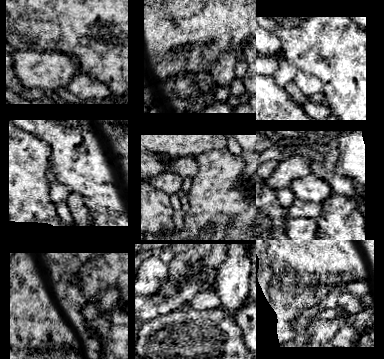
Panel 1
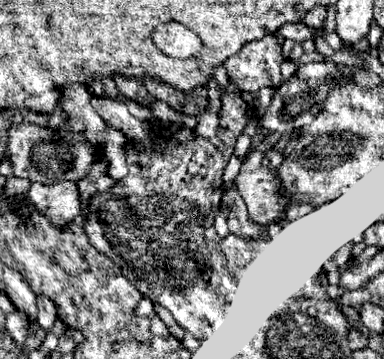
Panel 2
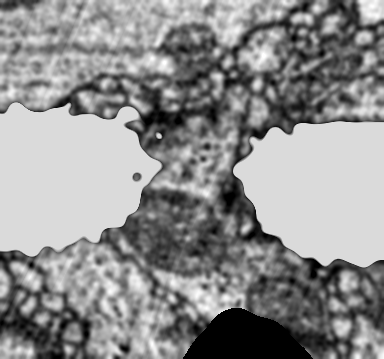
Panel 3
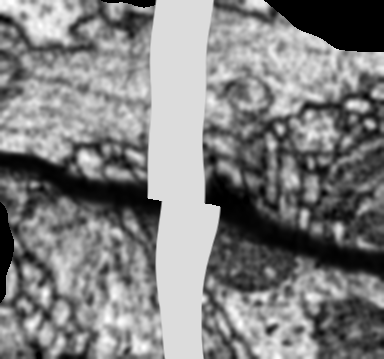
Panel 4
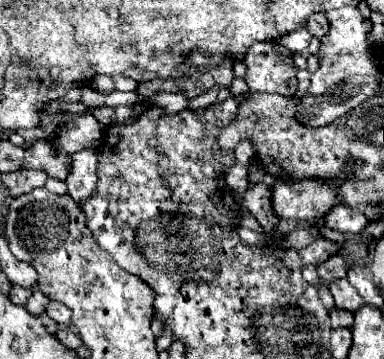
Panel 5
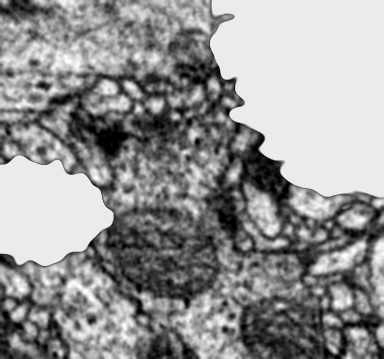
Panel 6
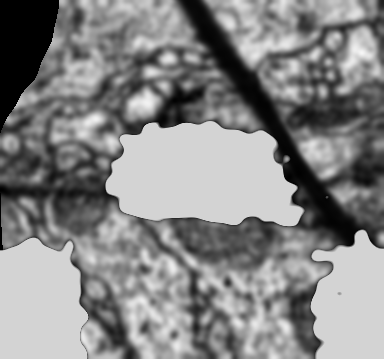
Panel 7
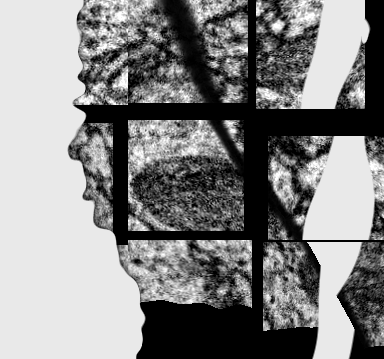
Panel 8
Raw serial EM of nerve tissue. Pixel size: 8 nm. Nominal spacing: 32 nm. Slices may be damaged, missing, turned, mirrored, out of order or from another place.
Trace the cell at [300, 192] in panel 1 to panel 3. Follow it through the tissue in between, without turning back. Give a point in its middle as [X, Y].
[349, 282]

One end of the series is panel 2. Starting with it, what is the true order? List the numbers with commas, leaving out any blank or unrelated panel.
2, 4, 3, 6, 8, 7, 5, 1

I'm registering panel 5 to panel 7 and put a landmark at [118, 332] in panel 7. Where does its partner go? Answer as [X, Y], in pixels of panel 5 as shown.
[81, 355]

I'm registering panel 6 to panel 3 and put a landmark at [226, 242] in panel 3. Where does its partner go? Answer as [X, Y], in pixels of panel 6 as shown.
[220, 260]

